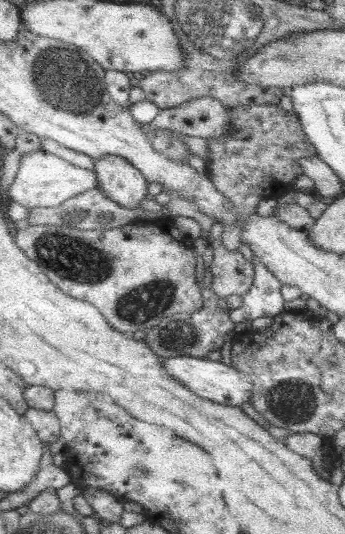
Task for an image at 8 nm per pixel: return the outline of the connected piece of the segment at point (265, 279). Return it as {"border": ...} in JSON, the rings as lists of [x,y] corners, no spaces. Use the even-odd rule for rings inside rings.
{"border":[[[255,255],[254,281],[250,289],[242,295],[242,305],[236,309],[229,309],[230,319],[236,324],[244,320],[255,320],[261,316],[277,316],[285,310],[281,296],[283,284],[263,262]]]}

